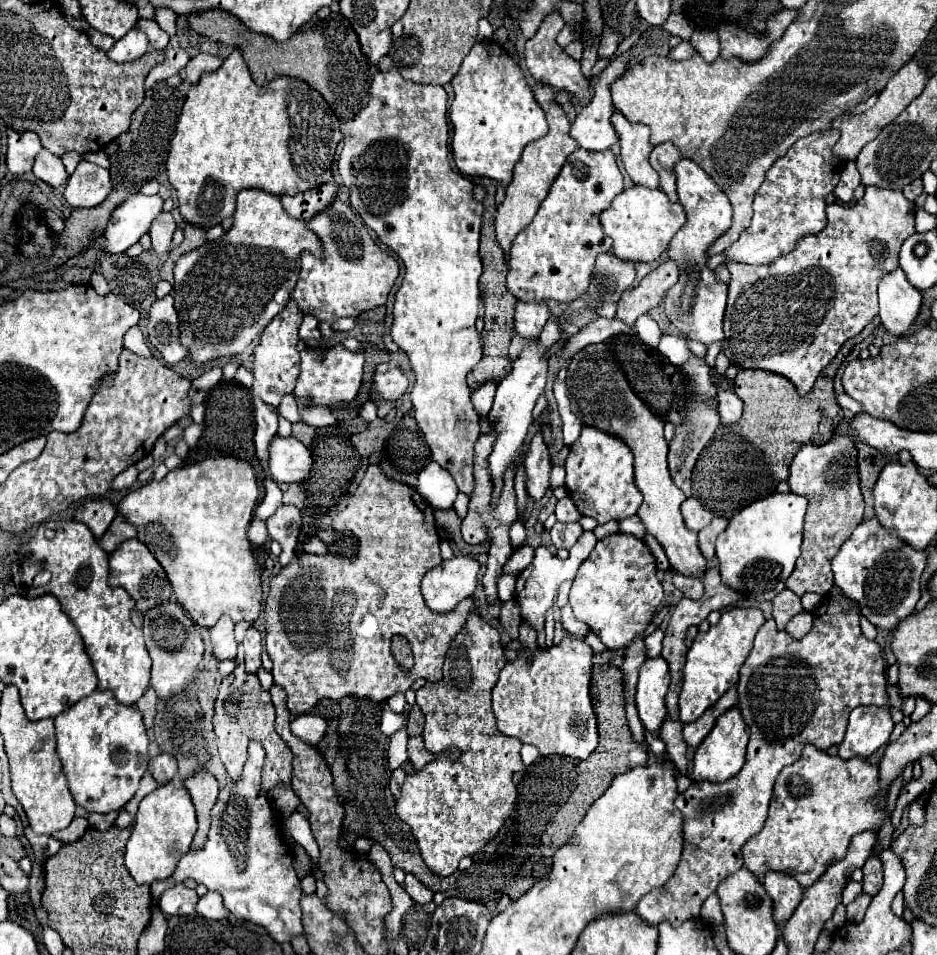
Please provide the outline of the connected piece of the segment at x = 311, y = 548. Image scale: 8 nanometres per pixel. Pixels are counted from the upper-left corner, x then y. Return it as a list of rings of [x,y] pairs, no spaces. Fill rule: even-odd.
[[[309,537],[307,543],[305,543],[305,551],[307,553],[313,553],[313,555],[327,555],[327,547],[321,539],[317,537]]]

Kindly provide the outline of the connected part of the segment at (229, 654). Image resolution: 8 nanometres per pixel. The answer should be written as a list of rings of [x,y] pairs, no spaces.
[[[221,615],[221,619],[211,627],[211,643],[213,643],[213,655],[219,661],[233,659],[237,655],[233,621],[227,615]]]

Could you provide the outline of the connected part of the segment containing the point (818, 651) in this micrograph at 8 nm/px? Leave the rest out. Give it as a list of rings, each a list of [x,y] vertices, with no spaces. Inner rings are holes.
[[[827,597],[827,609],[823,605],[815,609],[813,629],[803,639],[793,639],[787,631],[779,631],[775,621],[769,619],[757,631],[753,649],[739,673],[739,711],[749,725],[749,745],[747,745],[747,761],[743,769],[725,783],[699,781],[693,783],[687,791],[679,793],[675,799],[675,807],[683,815],[683,853],[681,861],[673,873],[673,877],[657,891],[645,895],[637,905],[637,915],[645,919],[649,925],[659,925],[663,921],[673,923],[673,927],[681,925],[687,919],[699,917],[699,909],[703,901],[715,891],[715,887],[731,873],[743,867],[741,847],[743,843],[757,835],[763,829],[767,819],[767,809],[771,801],[771,791],[779,771],[785,765],[791,765],[799,759],[805,745],[815,745],[825,751],[833,745],[839,745],[845,737],[845,727],[849,713],[859,705],[879,705],[889,707],[893,714],[893,722],[903,720],[903,713],[893,709],[885,693],[885,659],[877,641],[869,641],[859,629],[859,611],[851,607],[851,601],[843,597]]]

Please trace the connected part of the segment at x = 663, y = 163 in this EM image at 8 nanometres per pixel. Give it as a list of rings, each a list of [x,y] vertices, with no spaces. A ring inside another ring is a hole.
[[[661,143],[653,147],[651,151],[651,167],[659,173],[661,179],[661,189],[667,193],[669,201],[677,201],[677,191],[675,191],[675,175],[673,175],[673,165],[681,159],[679,149],[673,143]]]

